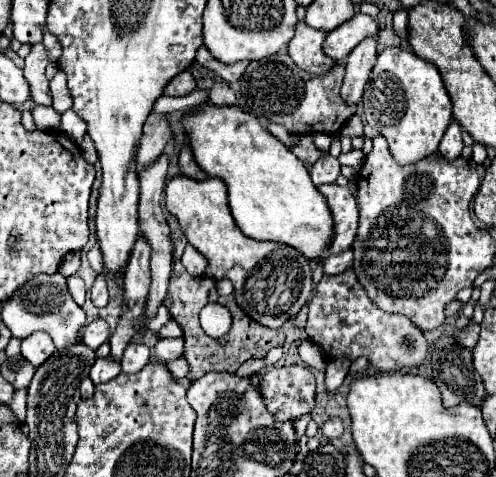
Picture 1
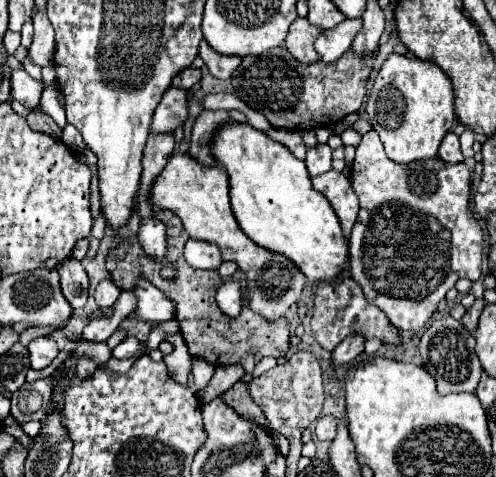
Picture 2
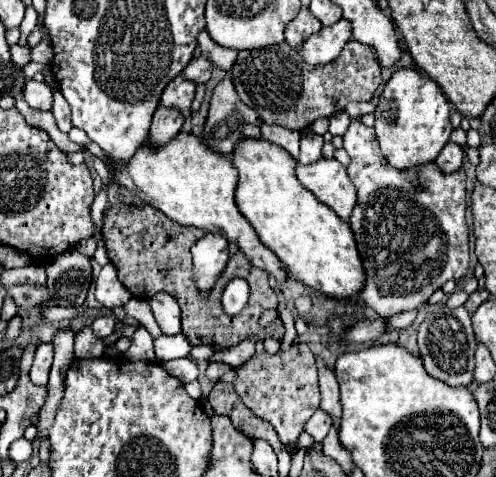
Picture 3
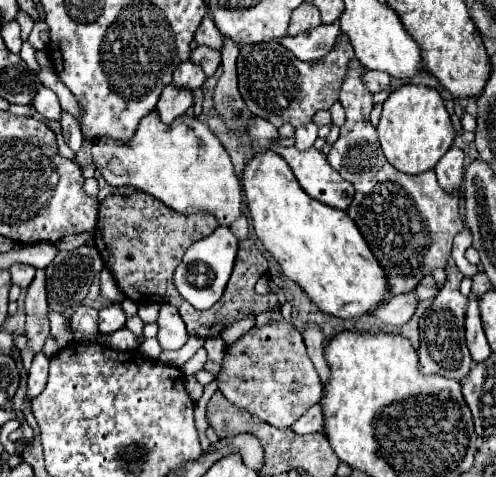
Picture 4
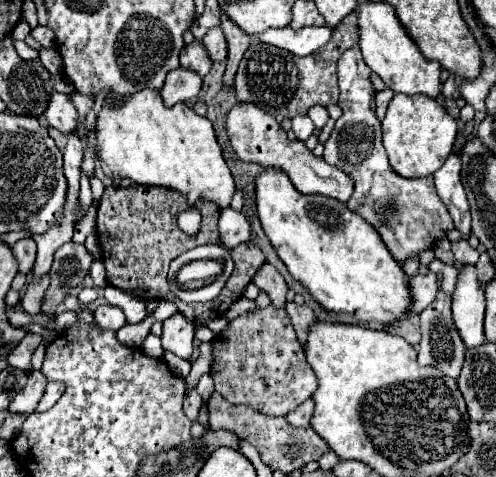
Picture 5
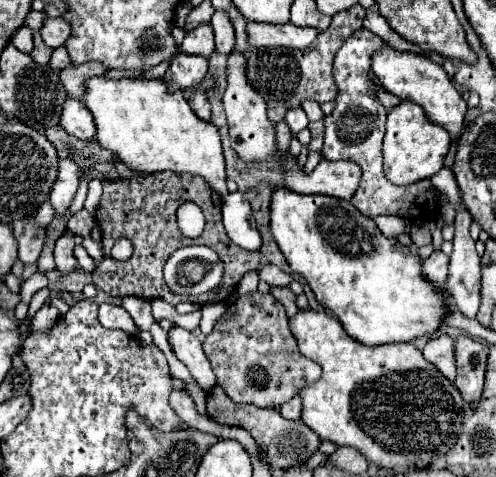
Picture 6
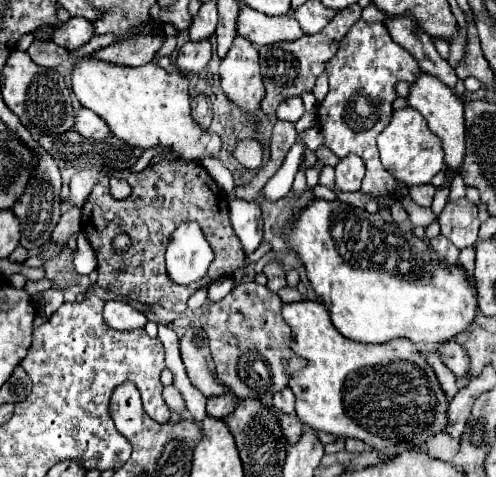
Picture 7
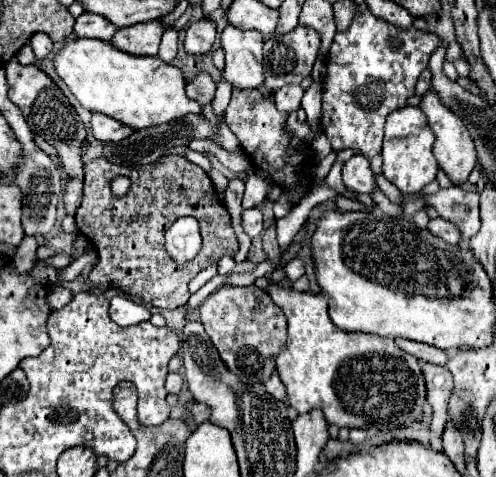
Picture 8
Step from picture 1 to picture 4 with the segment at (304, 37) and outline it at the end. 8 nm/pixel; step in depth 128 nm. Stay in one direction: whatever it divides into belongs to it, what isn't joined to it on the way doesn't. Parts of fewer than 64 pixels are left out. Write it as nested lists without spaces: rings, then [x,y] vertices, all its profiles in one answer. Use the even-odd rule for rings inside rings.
[[[302,2],[294,12],[292,12],[292,20],[290,20],[290,28],[288,28],[288,36],[296,36],[300,32],[306,32],[306,30],[312,30],[316,26],[320,26],[320,12],[308,4],[308,2]]]

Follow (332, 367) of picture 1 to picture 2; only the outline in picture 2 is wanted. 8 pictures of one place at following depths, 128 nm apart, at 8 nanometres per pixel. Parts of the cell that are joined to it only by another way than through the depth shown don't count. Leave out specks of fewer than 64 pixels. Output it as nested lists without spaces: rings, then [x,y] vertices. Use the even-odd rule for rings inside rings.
[[[348,336],[344,342],[340,342],[334,352],[332,352],[332,366],[340,368],[348,362],[352,362],[358,354],[362,354],[364,350],[364,338],[362,336]]]

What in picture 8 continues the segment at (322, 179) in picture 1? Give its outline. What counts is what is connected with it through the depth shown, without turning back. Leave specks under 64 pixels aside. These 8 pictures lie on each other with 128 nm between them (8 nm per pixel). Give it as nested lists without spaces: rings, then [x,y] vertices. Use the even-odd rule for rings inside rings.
[[[288,84],[288,86],[282,86],[282,88],[274,94],[274,104],[276,104],[276,108],[278,108],[280,112],[290,114],[290,112],[296,112],[296,110],[300,108],[302,96],[304,96],[302,86],[298,86],[298,84]]]

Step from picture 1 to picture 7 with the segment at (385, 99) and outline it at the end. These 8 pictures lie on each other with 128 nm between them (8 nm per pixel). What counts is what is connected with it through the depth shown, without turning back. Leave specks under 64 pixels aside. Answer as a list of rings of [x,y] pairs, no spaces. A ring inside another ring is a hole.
[[[402,108],[392,114],[390,124],[378,136],[378,150],[382,166],[400,182],[408,186],[428,184],[444,168],[444,150],[440,138],[430,132],[424,116],[416,108]]]

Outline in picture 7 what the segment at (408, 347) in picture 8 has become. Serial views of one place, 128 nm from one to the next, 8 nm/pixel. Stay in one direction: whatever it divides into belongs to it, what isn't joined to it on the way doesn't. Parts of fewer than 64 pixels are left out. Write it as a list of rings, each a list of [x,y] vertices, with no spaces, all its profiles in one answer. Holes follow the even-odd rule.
[[[456,338],[438,344],[436,352],[442,354],[444,364],[446,364],[460,380],[468,380],[468,378],[470,378],[470,376],[468,376],[468,364],[470,364],[470,360],[468,360],[468,350],[466,350]]]

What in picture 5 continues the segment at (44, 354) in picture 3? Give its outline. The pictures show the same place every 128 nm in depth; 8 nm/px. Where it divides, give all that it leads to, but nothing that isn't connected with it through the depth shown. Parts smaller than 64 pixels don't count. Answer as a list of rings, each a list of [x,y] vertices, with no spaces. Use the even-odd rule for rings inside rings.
[[[32,370],[28,374],[28,382],[26,386],[18,392],[18,396],[10,402],[10,412],[22,412],[22,414],[30,414],[34,412],[34,408],[38,406],[40,398],[44,396],[46,390],[46,382],[48,378],[40,372],[40,370]]]

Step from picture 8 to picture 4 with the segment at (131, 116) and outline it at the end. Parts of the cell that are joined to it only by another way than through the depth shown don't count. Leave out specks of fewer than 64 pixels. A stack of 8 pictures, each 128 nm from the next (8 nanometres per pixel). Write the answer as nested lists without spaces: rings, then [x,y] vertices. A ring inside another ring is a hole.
[[[154,110],[142,118],[128,144],[110,138],[96,140],[90,154],[98,174],[114,188],[134,186],[140,192],[156,196],[156,200],[184,216],[192,212],[210,212],[220,226],[232,226],[234,220],[242,216],[242,188],[232,160],[212,130],[194,116],[180,116],[172,124],[162,124]]]

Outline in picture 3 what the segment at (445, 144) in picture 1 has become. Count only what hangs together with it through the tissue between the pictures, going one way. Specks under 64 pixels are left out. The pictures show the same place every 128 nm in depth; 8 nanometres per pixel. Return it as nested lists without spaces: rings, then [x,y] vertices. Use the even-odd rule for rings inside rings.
[[[448,142],[448,144],[442,148],[442,152],[438,154],[436,164],[438,164],[444,172],[454,172],[454,170],[458,170],[458,168],[462,166],[462,158],[464,158],[464,150],[462,150],[458,144]]]

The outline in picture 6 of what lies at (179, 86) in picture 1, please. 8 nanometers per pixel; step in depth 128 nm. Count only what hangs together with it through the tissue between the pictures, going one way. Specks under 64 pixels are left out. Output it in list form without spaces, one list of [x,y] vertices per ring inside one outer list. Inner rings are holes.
[[[214,12],[212,16],[212,30],[216,38],[216,52],[230,54],[234,50],[234,28],[224,12]]]

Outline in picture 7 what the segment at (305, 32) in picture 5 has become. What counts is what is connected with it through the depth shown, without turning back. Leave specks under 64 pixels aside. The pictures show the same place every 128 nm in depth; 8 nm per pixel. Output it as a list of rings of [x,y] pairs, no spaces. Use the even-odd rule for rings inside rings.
[[[244,6],[238,16],[238,34],[260,48],[274,42],[298,40],[304,32],[292,16],[264,16]]]

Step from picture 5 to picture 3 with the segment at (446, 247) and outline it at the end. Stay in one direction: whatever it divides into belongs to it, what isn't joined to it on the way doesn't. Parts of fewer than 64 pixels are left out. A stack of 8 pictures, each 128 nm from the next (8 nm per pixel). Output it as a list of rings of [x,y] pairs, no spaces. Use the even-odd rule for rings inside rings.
[[[432,308],[418,328],[418,346],[420,358],[424,368],[430,376],[442,380],[450,386],[470,386],[474,380],[474,352],[476,352],[476,338],[472,332],[470,314],[466,308]]]

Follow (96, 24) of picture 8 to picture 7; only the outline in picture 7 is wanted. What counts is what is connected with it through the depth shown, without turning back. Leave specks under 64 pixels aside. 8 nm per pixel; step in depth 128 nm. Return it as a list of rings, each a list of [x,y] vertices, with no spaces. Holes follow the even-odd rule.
[[[70,18],[68,22],[64,22],[64,28],[52,30],[52,42],[66,50],[74,50],[74,48],[86,44],[92,38],[92,34],[94,32],[92,32],[90,20]]]

